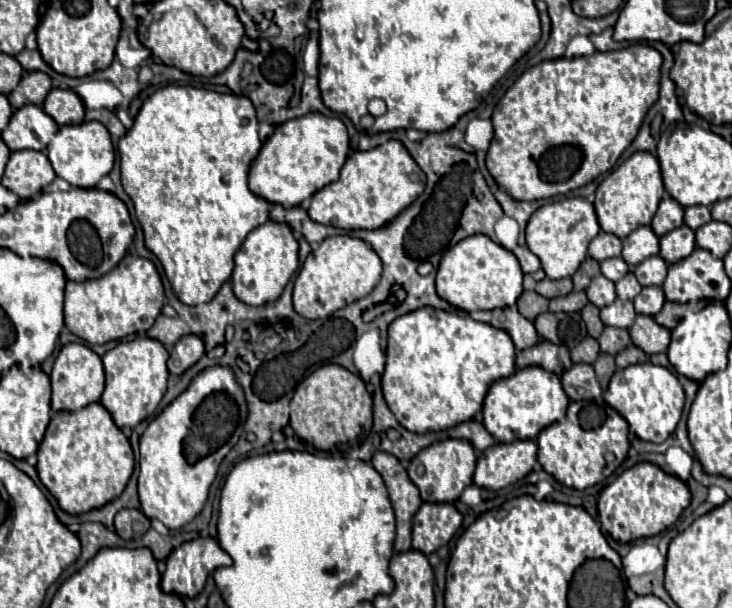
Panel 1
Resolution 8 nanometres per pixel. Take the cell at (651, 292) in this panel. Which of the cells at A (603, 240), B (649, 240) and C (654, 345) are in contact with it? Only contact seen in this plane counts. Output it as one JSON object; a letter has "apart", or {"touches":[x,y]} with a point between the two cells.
{"A":"apart","B":"apart","C":{"touches":[645,314]}}

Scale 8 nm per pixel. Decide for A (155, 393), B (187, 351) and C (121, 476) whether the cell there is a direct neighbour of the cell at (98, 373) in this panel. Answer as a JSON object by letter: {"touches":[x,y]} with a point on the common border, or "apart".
{"A":{"touches":[105,378]},"B":"apart","C":{"touches":[76,409]}}

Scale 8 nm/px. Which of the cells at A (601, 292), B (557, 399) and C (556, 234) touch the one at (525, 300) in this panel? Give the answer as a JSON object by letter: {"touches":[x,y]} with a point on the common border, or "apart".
{"A":"apart","B":"apart","C":"apart"}

